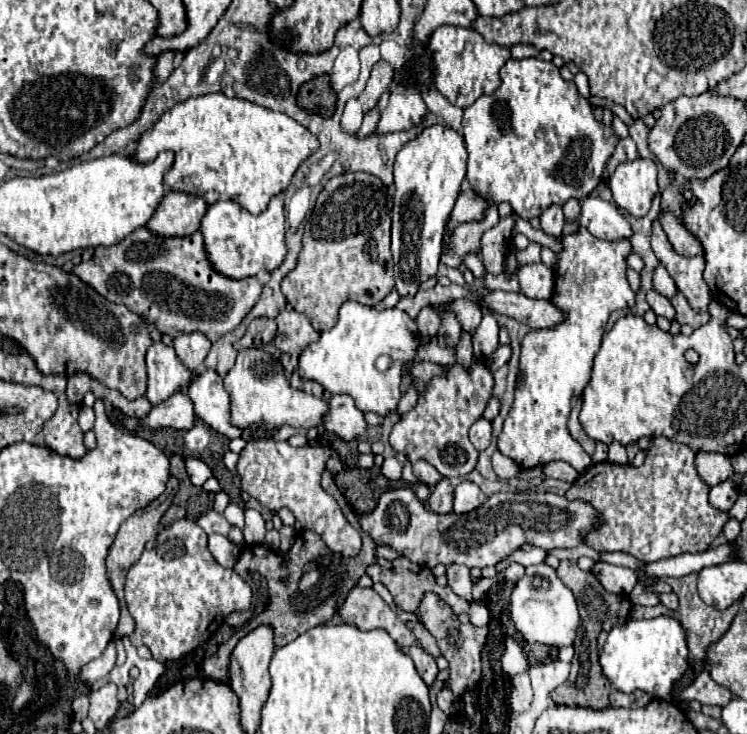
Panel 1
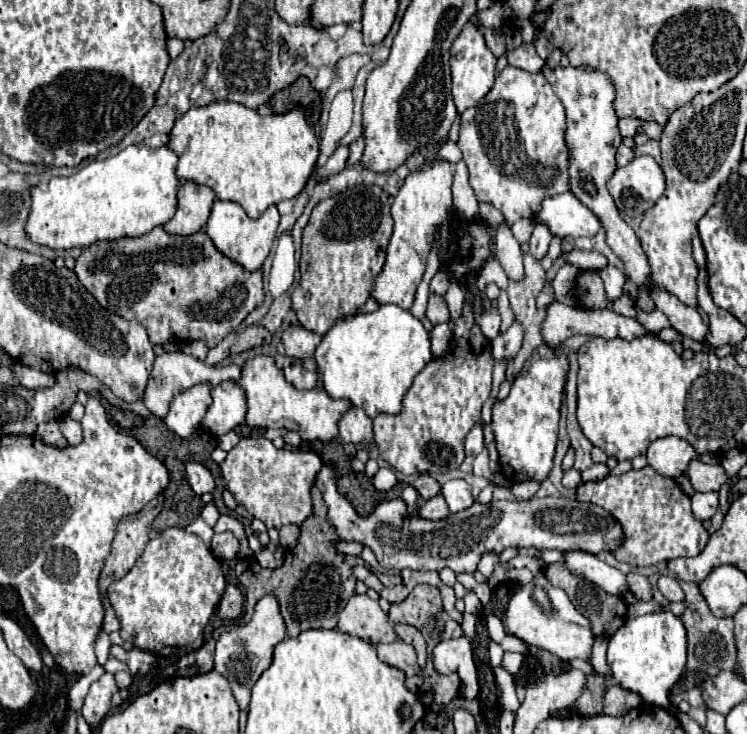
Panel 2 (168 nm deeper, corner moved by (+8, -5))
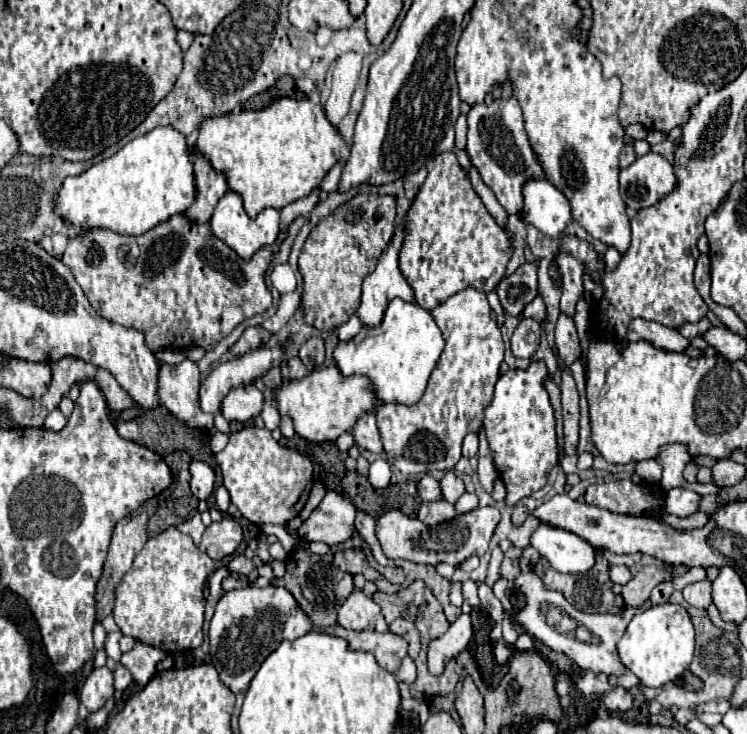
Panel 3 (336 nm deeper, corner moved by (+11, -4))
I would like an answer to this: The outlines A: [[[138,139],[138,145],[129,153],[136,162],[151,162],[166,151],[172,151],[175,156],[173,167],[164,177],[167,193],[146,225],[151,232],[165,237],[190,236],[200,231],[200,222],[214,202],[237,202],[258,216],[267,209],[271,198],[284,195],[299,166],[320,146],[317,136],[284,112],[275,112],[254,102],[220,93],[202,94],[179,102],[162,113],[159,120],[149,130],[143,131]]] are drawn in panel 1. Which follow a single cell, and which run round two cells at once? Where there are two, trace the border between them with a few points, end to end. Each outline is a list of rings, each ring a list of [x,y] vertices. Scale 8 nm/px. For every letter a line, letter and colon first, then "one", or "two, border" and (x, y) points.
A: two, border (167, 190), (194, 193), (208, 205)

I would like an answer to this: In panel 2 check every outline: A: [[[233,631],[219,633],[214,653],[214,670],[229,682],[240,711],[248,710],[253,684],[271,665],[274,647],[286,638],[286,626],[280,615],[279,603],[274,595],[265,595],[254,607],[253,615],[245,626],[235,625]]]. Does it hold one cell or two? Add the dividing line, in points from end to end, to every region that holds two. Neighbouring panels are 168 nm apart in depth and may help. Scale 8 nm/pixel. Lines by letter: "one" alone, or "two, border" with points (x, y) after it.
A: one

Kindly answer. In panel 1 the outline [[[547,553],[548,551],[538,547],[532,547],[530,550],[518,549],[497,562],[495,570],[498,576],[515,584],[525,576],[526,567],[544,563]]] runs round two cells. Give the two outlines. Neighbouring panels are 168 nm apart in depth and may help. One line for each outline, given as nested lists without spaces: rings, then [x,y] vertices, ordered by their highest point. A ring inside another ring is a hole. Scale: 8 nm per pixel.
[[[532,547],[527,550],[515,550],[512,554],[508,554],[506,558],[502,558],[502,561],[497,562],[495,570],[498,576],[502,576],[502,572],[509,568],[514,562],[517,564],[522,564],[525,567],[534,566],[544,563],[548,551],[543,550],[543,548]]]
[[[514,562],[511,566],[509,566],[509,568],[506,568],[503,572],[502,572],[502,578],[504,578],[505,580],[509,580],[509,582],[514,582],[517,583],[518,580],[520,580],[520,578],[523,578],[523,576],[525,576],[526,572],[526,567],[523,566],[522,564],[517,564],[516,562]]]

